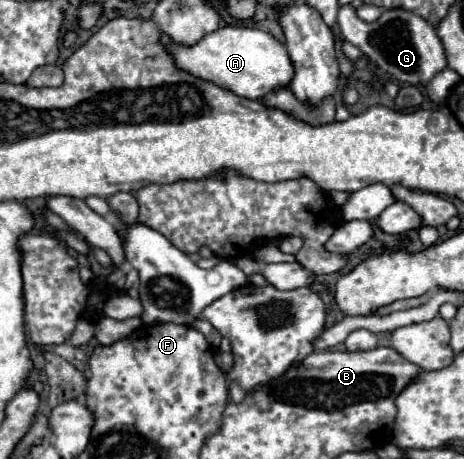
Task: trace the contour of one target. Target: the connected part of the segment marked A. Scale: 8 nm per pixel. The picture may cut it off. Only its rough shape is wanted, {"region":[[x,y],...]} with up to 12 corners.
{"region":[[226,25],[160,43],[176,67],[248,99],[288,85],[284,45]]}

